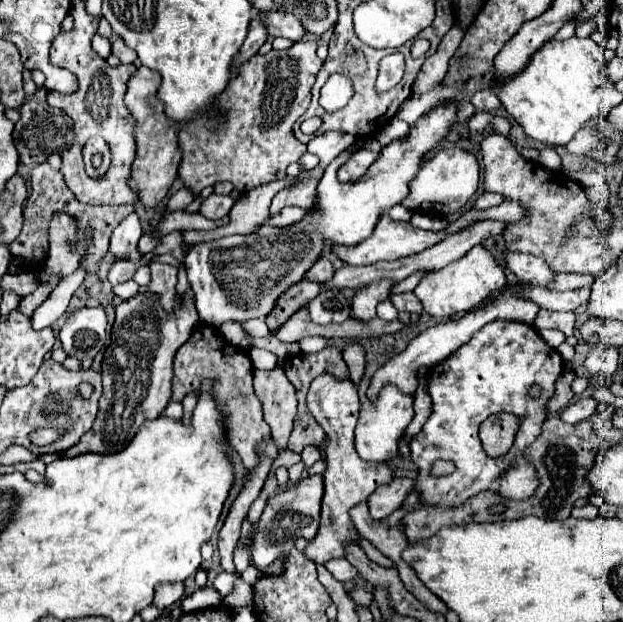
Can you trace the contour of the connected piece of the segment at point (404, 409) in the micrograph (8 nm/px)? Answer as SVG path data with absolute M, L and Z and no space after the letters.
M386 386L380 394L382 396L376 402L368 402L368 400L362 402L358 424L356 424L356 440L354 440L356 452L363 460L371 462L386 462L399 456L400 434L404 432L404 426L408 426L408 422L414 416L412 410L414 398L400 394L394 386Z

